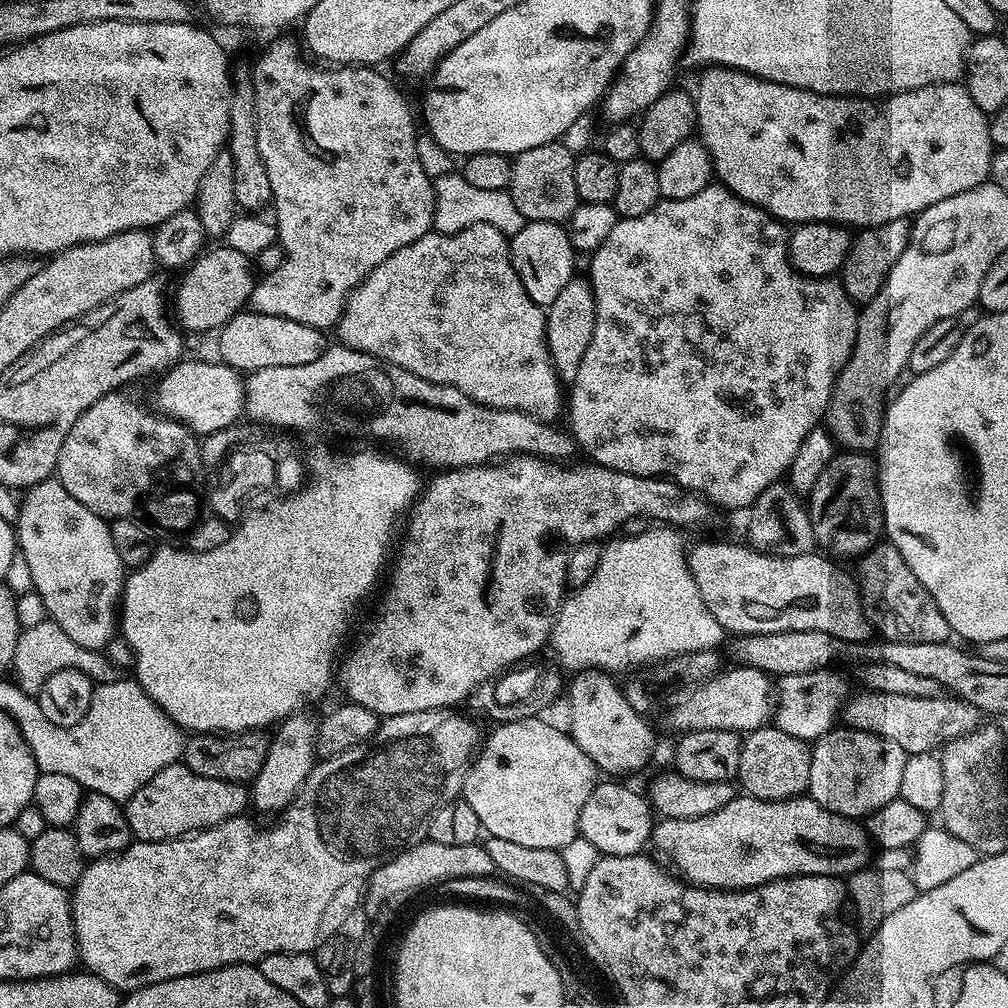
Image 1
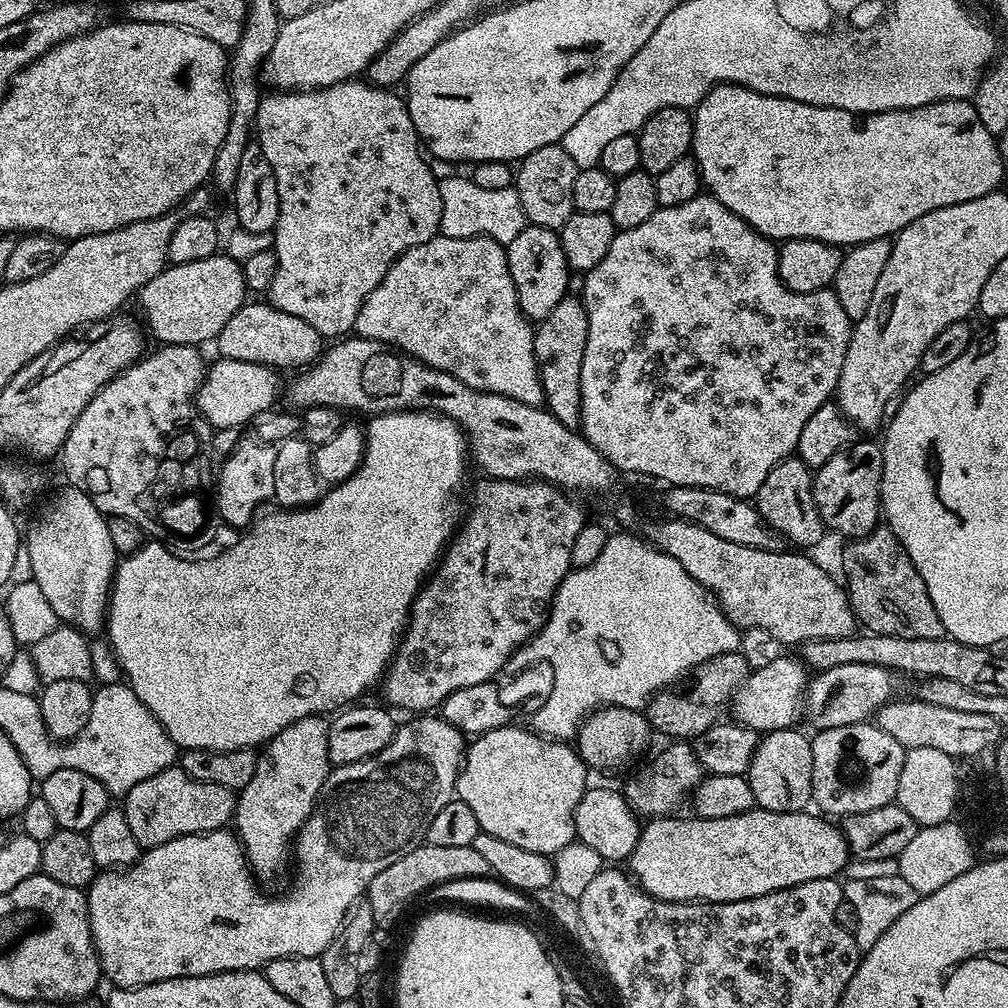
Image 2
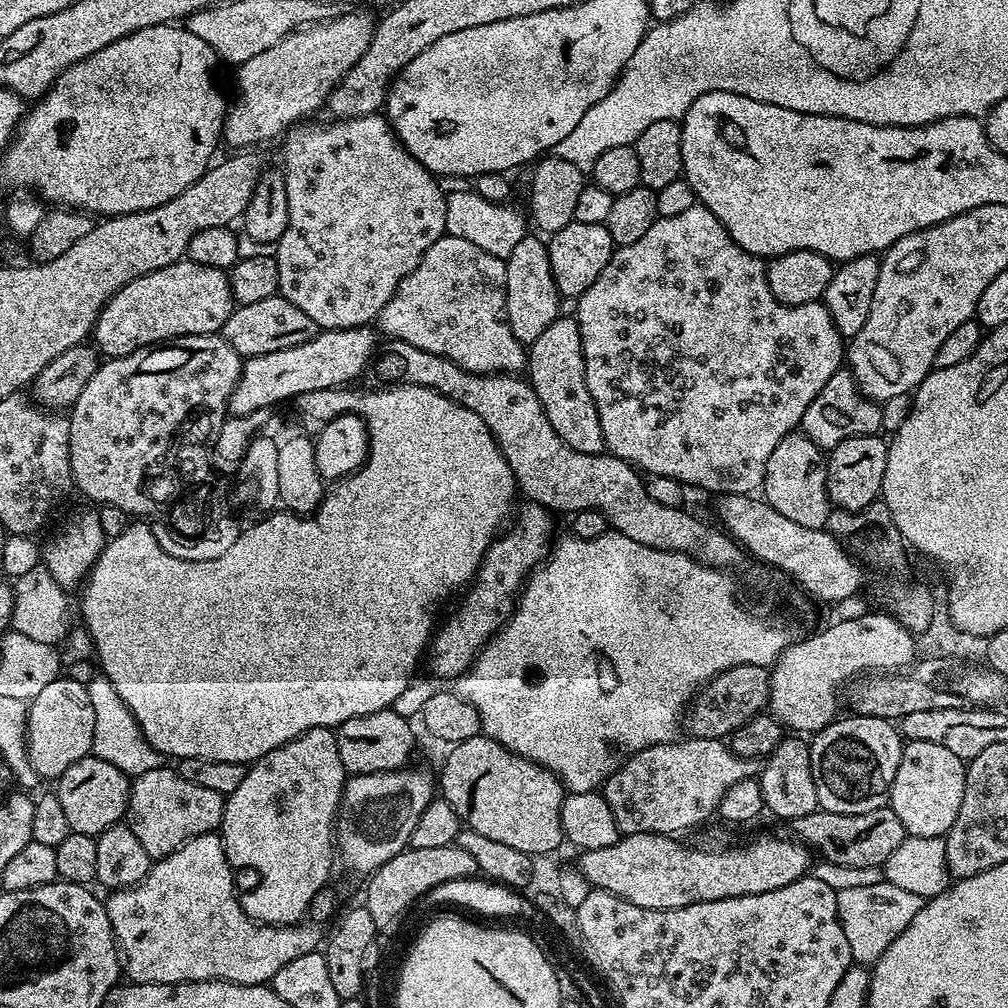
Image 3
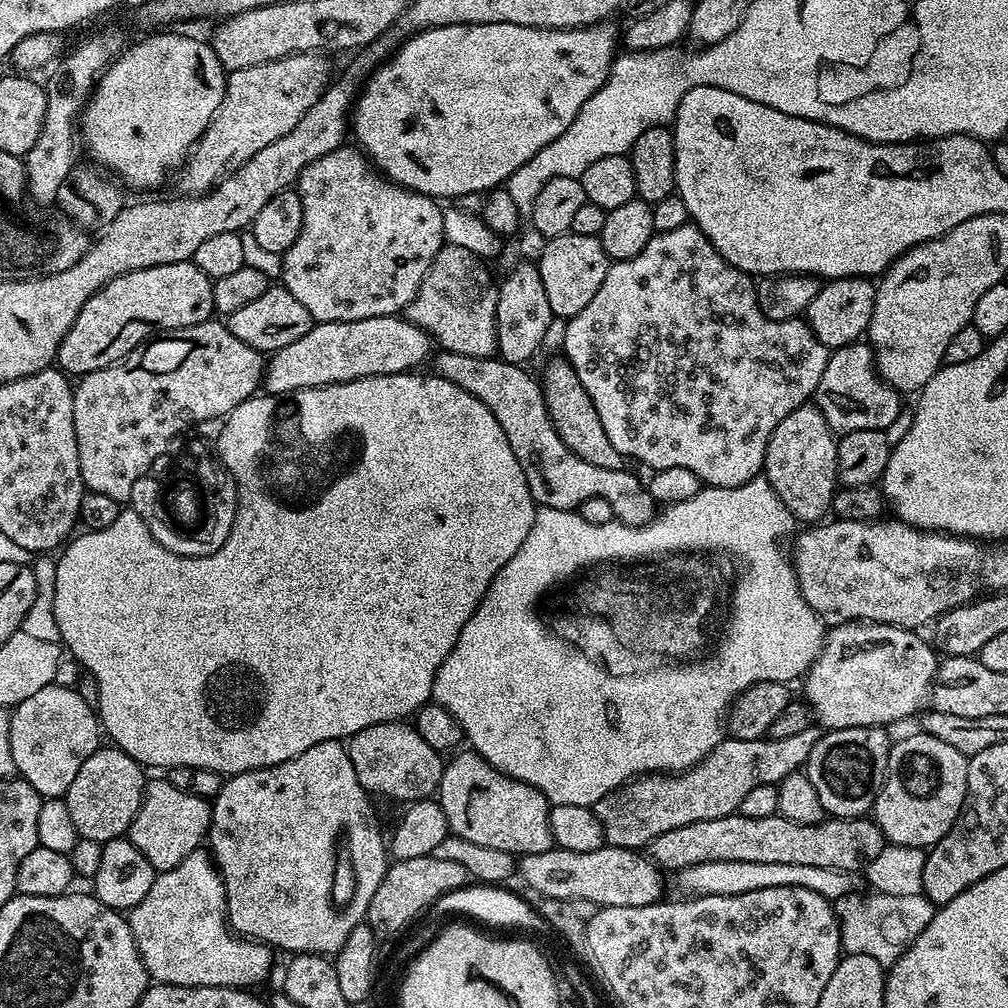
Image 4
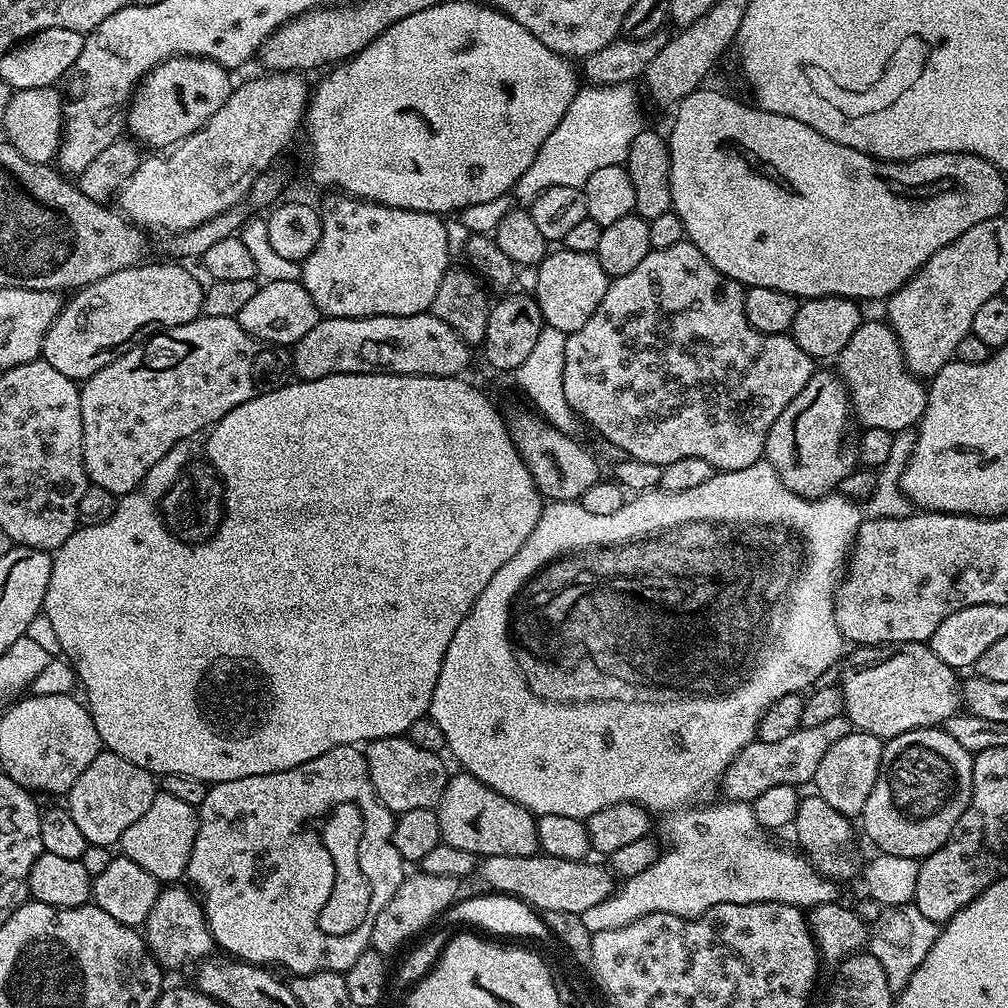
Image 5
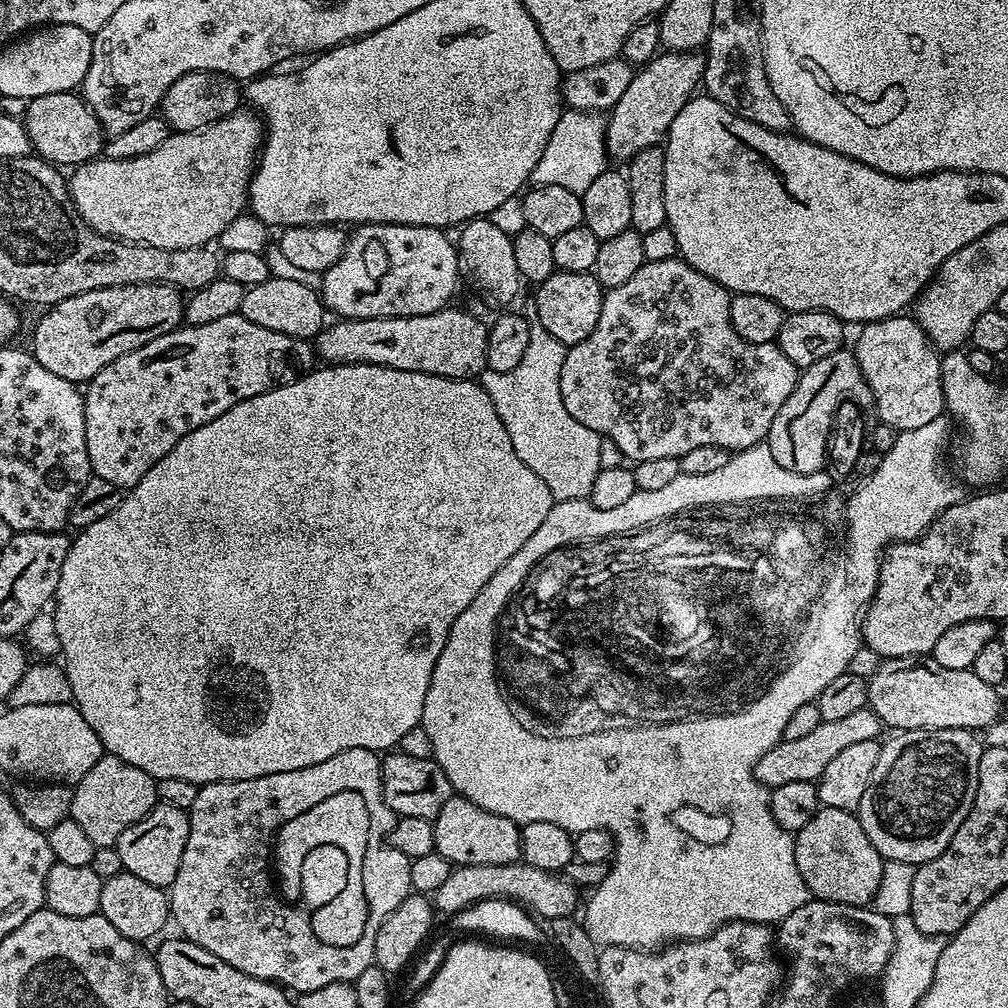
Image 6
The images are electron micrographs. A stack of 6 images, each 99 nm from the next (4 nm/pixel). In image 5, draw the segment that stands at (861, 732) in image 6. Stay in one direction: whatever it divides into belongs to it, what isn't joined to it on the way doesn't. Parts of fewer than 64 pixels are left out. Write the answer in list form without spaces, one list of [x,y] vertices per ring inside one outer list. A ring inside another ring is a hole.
[[[842,715],[838,718],[830,718],[830,722],[822,722],[818,726],[806,726],[805,728],[796,728],[794,734],[790,734],[787,738],[782,738],[779,742],[762,742],[759,738],[747,744],[736,757],[730,762],[730,766],[724,772],[719,787],[724,788],[723,795],[730,800],[743,800],[751,802],[758,798],[758,794],[762,794],[762,790],[770,790],[770,786],[790,786],[795,784],[803,786],[804,783],[815,781],[816,771],[818,770],[818,762],[822,762],[823,755],[826,750],[830,750],[830,746],[834,746],[834,742],[838,742],[838,738],[846,738],[846,734],[853,731],[853,726],[847,716]]]

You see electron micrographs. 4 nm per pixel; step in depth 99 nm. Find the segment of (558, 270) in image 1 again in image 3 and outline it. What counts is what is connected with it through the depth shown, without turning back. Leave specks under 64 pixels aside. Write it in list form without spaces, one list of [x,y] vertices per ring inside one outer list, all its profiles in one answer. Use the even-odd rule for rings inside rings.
[[[533,234],[524,236],[506,259],[504,318],[508,321],[514,338],[518,338],[525,346],[531,346],[534,338],[538,338],[538,334],[542,334],[542,330],[546,330],[546,326],[550,326],[550,322],[554,322],[562,312],[560,308],[562,297],[556,289],[554,274],[550,270],[548,245],[539,235],[536,236]]]

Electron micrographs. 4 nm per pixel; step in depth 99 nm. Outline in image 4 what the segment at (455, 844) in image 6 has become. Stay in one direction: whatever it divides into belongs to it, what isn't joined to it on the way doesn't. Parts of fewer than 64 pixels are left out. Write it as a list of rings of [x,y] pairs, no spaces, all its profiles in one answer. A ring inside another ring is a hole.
[[[467,751],[445,763],[440,783],[438,799],[446,814],[449,833],[458,838],[466,838],[466,842],[474,842],[477,846],[490,846],[490,850],[506,850],[517,858],[530,854],[542,854],[553,848],[548,821],[550,807],[548,799],[534,786],[507,776],[492,764],[487,764],[475,751]]]

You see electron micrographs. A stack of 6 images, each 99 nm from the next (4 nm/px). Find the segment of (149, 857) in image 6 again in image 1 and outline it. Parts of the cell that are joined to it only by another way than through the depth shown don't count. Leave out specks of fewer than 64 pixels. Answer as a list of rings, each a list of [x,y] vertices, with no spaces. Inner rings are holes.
[[[177,762],[166,766],[166,770],[158,770],[158,774],[154,774],[154,778],[150,778],[150,782],[146,782],[146,786],[142,786],[142,790],[138,790],[127,802],[123,805],[124,813],[128,819],[128,825],[132,831],[133,837],[137,841],[141,840],[179,840],[182,836],[190,836],[197,832],[203,832],[205,828],[213,828],[222,822],[234,819],[235,816],[241,815],[245,811],[244,807],[249,807],[250,792],[244,784],[235,784],[229,780],[219,780],[218,778],[202,778],[202,774],[194,774],[189,770],[183,762]]]

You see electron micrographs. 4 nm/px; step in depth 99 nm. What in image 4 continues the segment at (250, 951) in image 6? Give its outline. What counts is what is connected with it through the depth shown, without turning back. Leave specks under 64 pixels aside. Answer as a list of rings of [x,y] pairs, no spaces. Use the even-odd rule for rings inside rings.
[[[339,740],[318,742],[310,750],[302,750],[298,758],[278,762],[278,766],[259,768],[229,776],[211,801],[212,821],[208,827],[206,848],[217,872],[224,879],[228,926],[236,933],[273,949],[299,954],[335,954],[350,938],[355,926],[340,924],[328,906],[328,880],[332,879],[332,836],[341,821],[353,819],[357,827],[356,856],[368,856],[368,897],[374,898],[382,878],[388,873],[390,852],[386,840],[380,837],[380,828],[371,820],[372,804],[369,793],[354,774],[347,747]]]

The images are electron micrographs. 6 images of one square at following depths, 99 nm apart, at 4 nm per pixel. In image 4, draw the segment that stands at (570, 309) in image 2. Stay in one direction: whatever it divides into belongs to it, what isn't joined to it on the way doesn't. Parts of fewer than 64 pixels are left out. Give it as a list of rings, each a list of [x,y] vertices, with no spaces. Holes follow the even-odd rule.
[[[567,358],[559,359],[550,361],[542,375],[544,405],[558,438],[566,442],[566,450],[574,450],[574,454],[585,462],[602,466],[602,470],[622,470],[626,467],[626,457],[614,450],[610,438],[606,438],[602,418],[598,418],[598,410],[594,410],[594,402],[590,402],[590,394],[586,394],[572,363]]]

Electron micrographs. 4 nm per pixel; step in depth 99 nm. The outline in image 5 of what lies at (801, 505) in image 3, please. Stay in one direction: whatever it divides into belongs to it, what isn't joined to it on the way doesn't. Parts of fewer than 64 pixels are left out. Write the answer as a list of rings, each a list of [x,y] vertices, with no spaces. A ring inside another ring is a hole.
[[[832,370],[813,372],[810,382],[806,382],[806,386],[802,386],[802,391],[794,397],[794,402],[790,402],[790,406],[786,406],[782,414],[778,414],[778,422],[770,426],[770,434],[764,447],[764,456],[772,463],[774,470],[780,475],[781,482],[791,492],[799,496],[819,498],[829,495],[839,485],[841,478],[846,474],[840,447],[844,444],[844,423],[847,420],[850,420],[850,401],[844,381]]]

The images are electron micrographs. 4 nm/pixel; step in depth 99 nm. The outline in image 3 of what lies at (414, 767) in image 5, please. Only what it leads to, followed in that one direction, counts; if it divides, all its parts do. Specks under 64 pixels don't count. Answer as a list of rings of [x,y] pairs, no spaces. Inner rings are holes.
[[[385,710],[374,714],[362,714],[362,718],[350,718],[335,729],[338,755],[342,757],[345,773],[361,776],[393,772],[405,767],[416,748],[416,736],[408,720],[397,710]]]

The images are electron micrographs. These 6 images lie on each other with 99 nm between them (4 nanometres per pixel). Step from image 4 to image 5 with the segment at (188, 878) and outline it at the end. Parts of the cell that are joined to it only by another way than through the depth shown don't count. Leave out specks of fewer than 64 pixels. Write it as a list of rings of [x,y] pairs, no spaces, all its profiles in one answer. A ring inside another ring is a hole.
[[[168,886],[161,891],[160,897],[154,902],[154,910],[150,910],[148,921],[142,926],[142,935],[149,953],[164,970],[184,968],[187,964],[195,965],[209,959],[214,952],[212,935],[199,899],[187,887],[180,887],[184,886]]]

